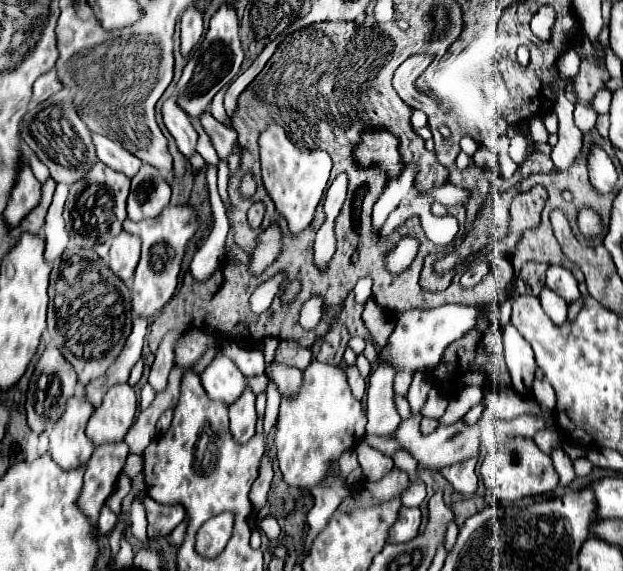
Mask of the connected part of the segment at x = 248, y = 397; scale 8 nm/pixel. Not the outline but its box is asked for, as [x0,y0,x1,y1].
[230,391,256,443]

